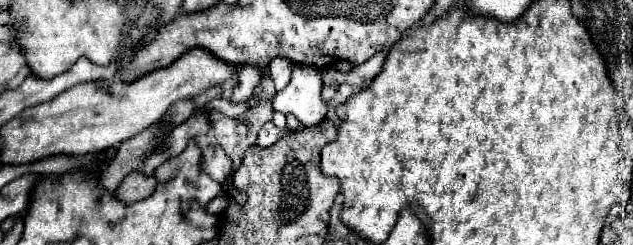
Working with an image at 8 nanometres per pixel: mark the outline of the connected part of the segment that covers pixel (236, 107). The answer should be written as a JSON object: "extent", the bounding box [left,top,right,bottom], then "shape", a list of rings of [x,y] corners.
{"extent":[203,98,247,118],"shape":[[[217,98],[217,100],[209,102],[203,110],[217,110],[217,112],[221,112],[221,114],[225,114],[225,116],[237,118],[237,114],[243,114],[243,112],[247,110],[247,102],[243,102],[243,104],[233,104],[233,102],[229,102],[229,100]]]}

